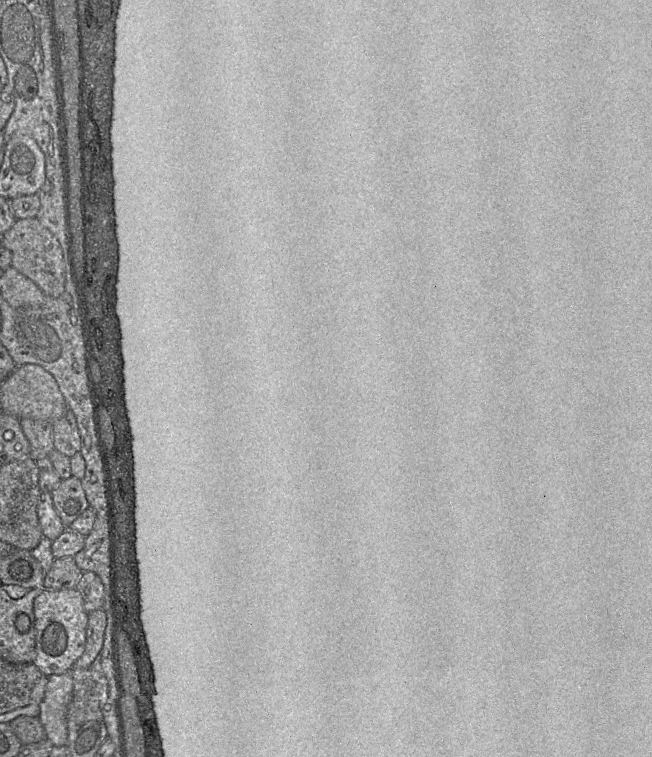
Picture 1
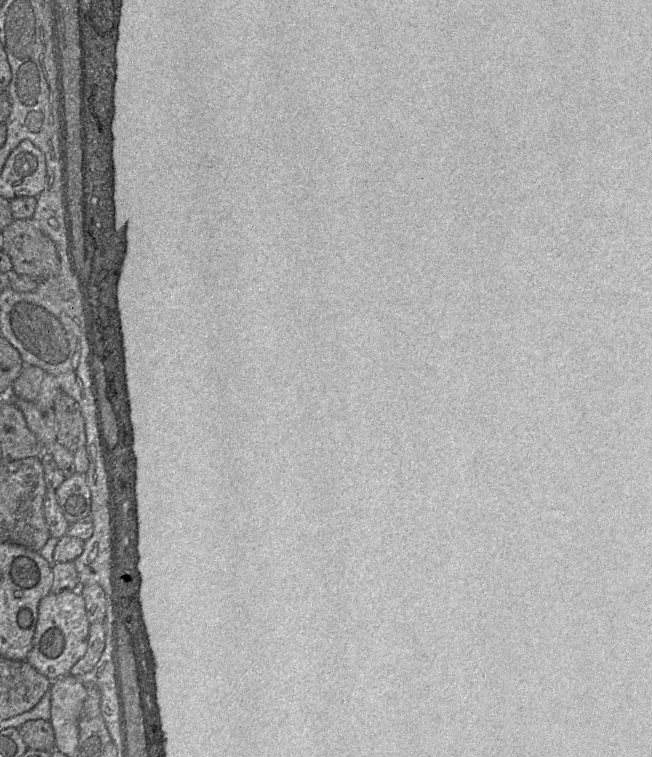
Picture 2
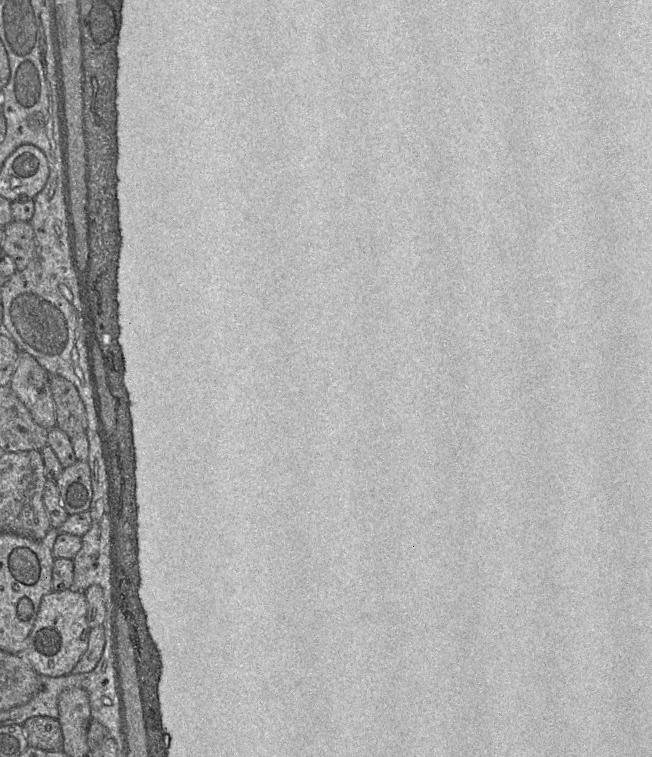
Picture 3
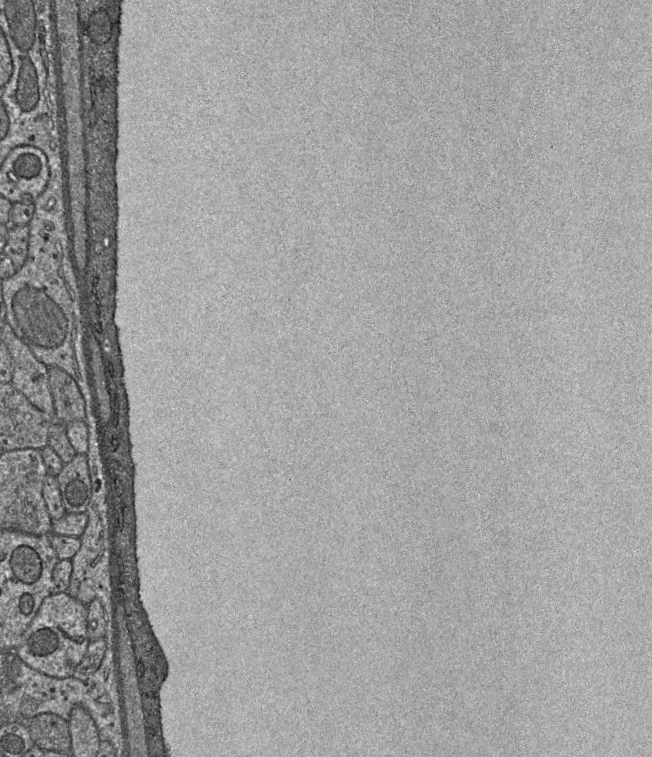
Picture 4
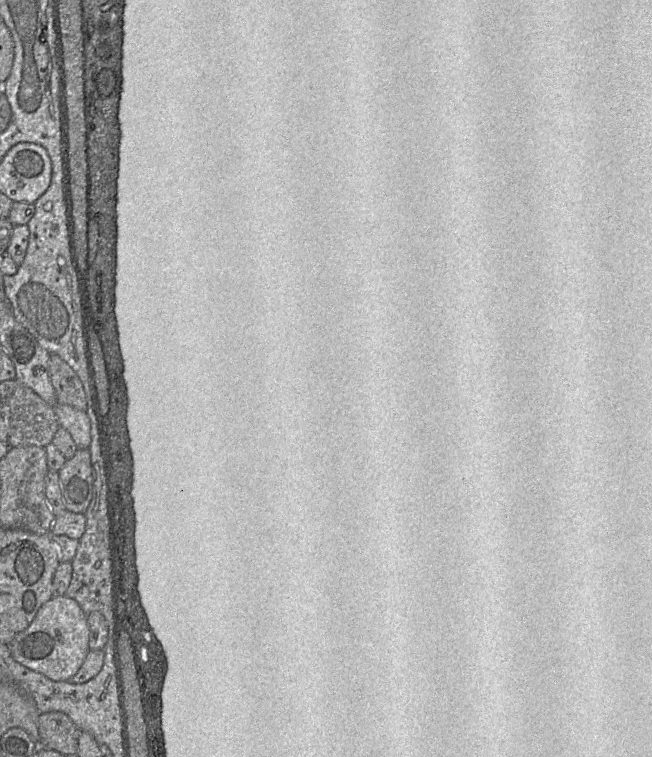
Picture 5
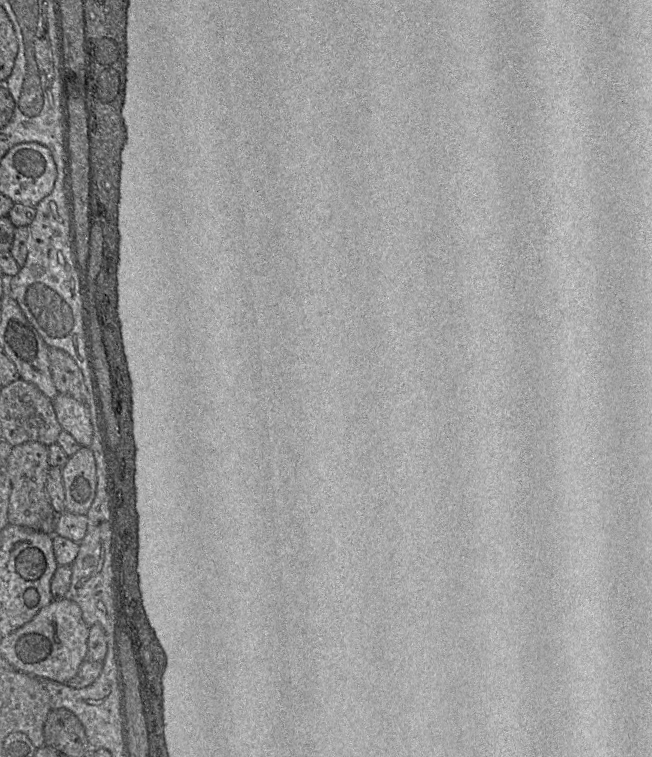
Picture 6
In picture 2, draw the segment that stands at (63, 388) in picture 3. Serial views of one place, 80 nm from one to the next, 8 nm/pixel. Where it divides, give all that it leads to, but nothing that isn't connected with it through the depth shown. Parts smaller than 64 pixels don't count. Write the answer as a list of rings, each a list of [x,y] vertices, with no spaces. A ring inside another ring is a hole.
[[[60,392],[54,402],[56,441],[71,452],[85,445],[85,425],[77,402]]]

